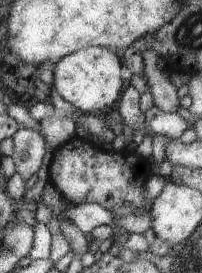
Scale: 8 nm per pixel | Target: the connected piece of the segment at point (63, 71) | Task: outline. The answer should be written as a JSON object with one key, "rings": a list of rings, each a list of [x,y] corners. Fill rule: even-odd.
{"rings":[[[91,46],[69,54],[55,64],[53,75],[54,82],[51,87],[54,93],[58,93],[66,102],[70,102],[80,114],[104,118],[110,112],[110,108],[114,108],[114,102],[121,100],[120,94],[124,90],[122,62],[108,47]]]}

